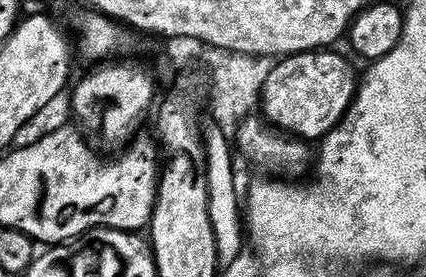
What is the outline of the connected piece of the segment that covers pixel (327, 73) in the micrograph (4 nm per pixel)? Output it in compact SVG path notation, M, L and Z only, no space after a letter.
M336 49L300 51L273 62L270 77L266 77L262 85L258 107L263 118L273 127L304 141L319 141L347 113L357 86L358 71L356 75L355 69Z

